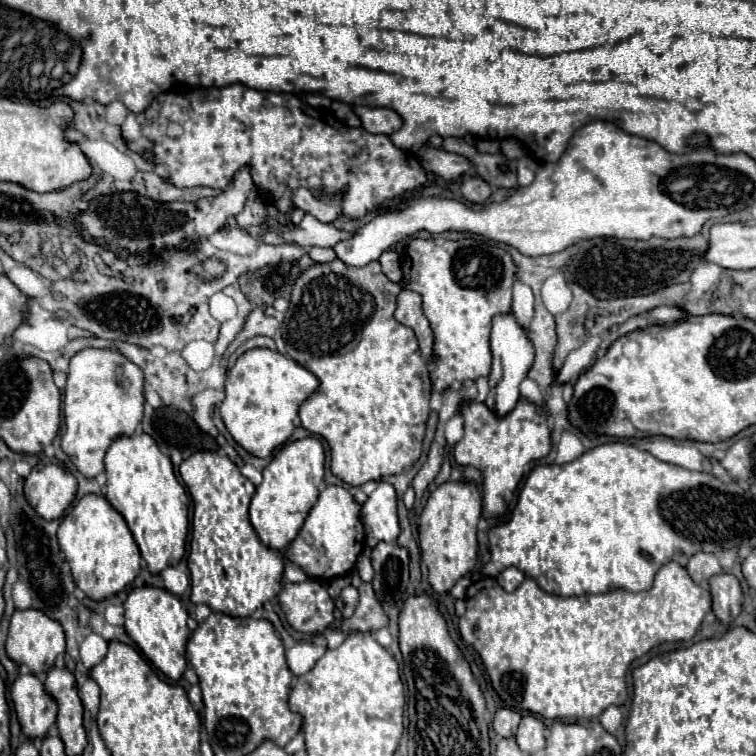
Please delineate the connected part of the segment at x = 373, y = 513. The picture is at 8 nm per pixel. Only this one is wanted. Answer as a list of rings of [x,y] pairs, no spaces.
[[[378,482],[378,488],[362,506],[362,526],[370,548],[378,542],[396,542],[400,526],[396,514],[396,492],[392,484]]]

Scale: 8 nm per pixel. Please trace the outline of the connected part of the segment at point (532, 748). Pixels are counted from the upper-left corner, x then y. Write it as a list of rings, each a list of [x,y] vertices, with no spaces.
[[[524,714],[522,716],[522,724],[518,726],[516,732],[516,744],[524,754],[536,754],[544,748],[546,738],[544,738],[546,726],[540,718],[536,718],[534,714]]]

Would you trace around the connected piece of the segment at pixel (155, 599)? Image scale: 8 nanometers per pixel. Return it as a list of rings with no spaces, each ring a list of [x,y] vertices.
[[[134,588],[124,602],[124,630],[134,640],[134,644],[142,650],[142,654],[170,680],[178,682],[188,666],[186,660],[186,642],[190,630],[186,626],[188,612],[180,604],[180,600],[162,588]]]

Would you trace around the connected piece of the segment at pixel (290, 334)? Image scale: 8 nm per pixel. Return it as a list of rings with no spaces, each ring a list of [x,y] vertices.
[[[336,258],[328,264],[310,266],[296,280],[290,308],[282,322],[282,338],[290,344],[286,346],[288,356],[320,380],[318,390],[300,406],[302,426],[328,442],[330,470],[350,486],[402,474],[422,452],[424,428],[430,414],[430,372],[420,356],[414,332],[394,320],[400,290],[400,284],[390,282],[382,274],[380,262],[354,268]]]

